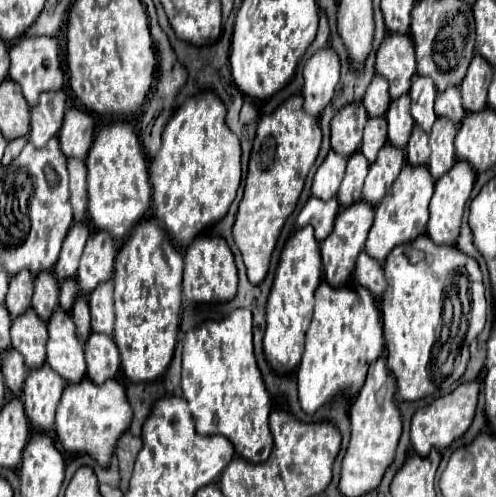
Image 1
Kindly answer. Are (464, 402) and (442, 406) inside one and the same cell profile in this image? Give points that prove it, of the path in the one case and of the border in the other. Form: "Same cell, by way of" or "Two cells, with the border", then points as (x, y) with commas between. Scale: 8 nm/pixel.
Same cell, by way of (453, 400)

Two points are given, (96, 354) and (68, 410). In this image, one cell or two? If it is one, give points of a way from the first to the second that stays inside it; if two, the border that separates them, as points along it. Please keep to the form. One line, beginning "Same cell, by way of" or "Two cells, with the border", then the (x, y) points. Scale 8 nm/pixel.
Two cells, with the border (87, 376), (89, 379), (93, 380), (93, 383), (98, 384), (103, 384), (106, 380), (115, 378)

